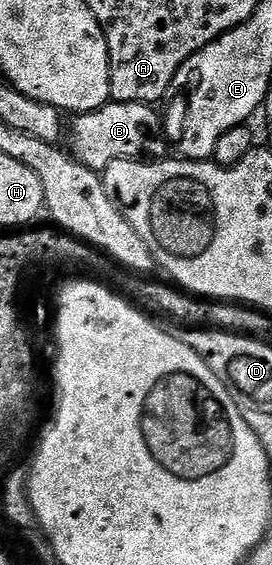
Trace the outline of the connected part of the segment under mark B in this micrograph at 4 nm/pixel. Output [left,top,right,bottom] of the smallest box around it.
[67,101,167,172]

